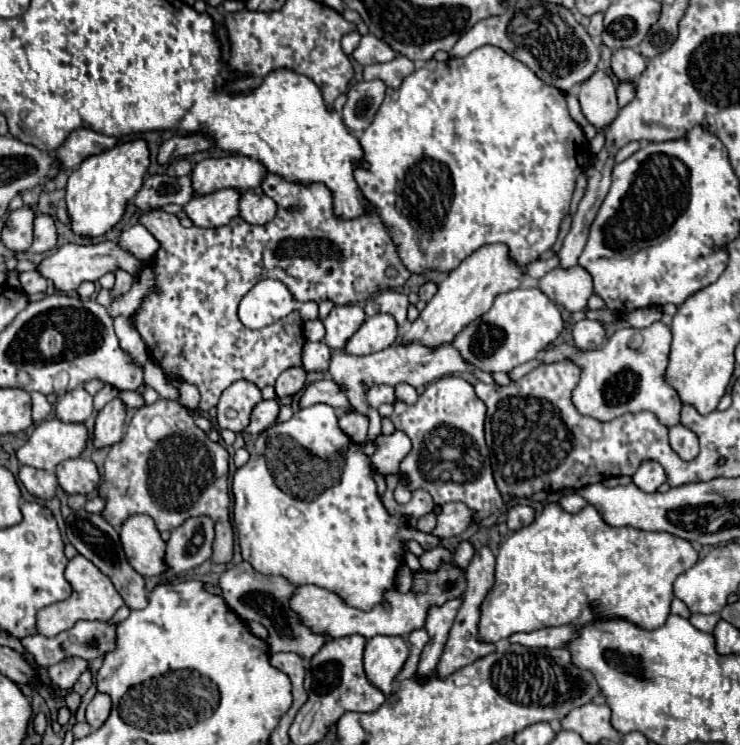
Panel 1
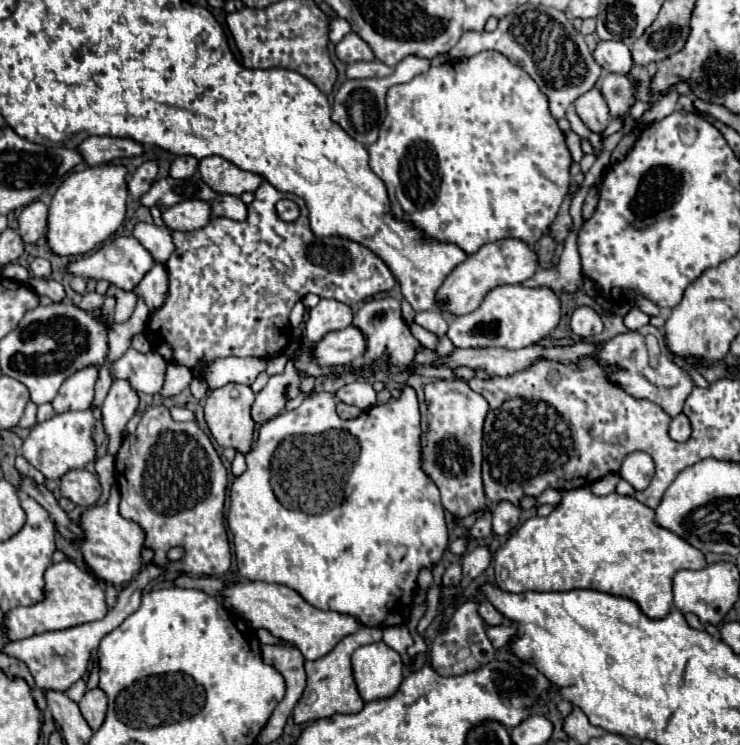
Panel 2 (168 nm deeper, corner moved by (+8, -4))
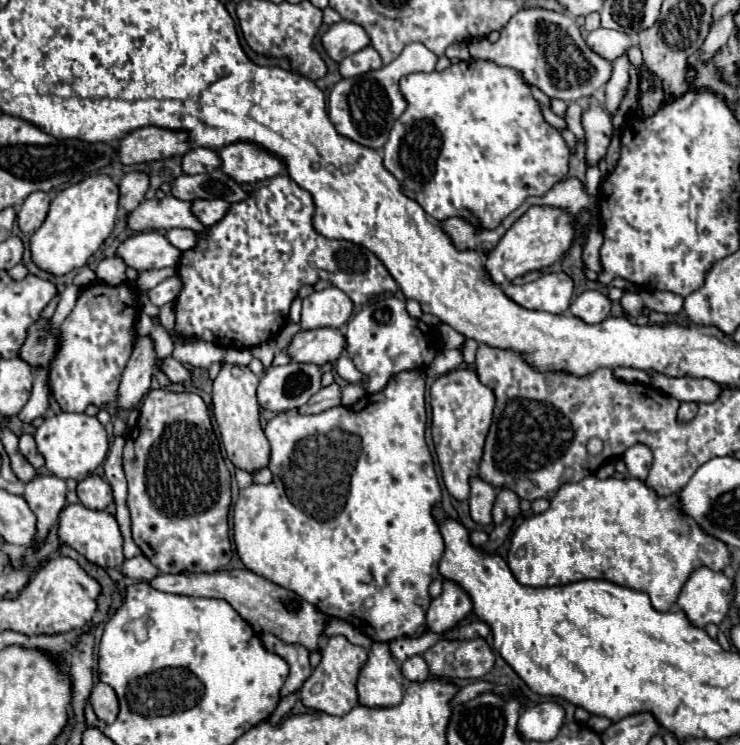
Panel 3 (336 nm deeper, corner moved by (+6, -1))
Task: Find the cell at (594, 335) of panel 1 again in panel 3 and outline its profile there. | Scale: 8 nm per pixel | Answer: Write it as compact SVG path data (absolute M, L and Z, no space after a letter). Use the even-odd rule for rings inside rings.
M585 290L571 304L573 316L579 316L579 320L583 320L585 324L599 324L599 322L603 322L609 316L609 310L611 310L609 298L603 296L601 292L595 292L595 290Z

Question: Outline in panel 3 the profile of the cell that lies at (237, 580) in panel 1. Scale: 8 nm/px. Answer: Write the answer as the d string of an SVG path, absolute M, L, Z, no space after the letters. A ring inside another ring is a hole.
M143 554L135 556L131 560L125 560L121 566L121 572L123 572L123 576L127 576L131 580L145 580L145 582L151 582L155 576L161 574Z

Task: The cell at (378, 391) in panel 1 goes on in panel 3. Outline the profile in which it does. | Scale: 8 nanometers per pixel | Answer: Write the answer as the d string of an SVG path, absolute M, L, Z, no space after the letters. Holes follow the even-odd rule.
M331 384L323 390L319 390L315 396L311 396L311 400L307 404L303 404L299 408L299 412L303 414L317 414L317 412L323 412L323 410L329 410L333 406L339 406L341 404L341 388L339 384Z

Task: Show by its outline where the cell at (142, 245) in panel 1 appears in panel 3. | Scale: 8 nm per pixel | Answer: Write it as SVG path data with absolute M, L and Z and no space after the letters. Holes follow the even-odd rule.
M173 228L169 232L165 232L167 240L171 240L171 244L175 244L175 248L179 248L181 252L189 250L195 246L197 238L195 238L195 232L193 230L185 230L185 228Z

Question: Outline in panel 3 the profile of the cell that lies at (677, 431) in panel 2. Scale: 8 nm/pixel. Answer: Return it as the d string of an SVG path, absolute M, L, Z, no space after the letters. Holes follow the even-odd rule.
M683 402L681 408L679 408L679 414L677 414L677 420L679 422L691 422L697 414L697 404L695 402Z

